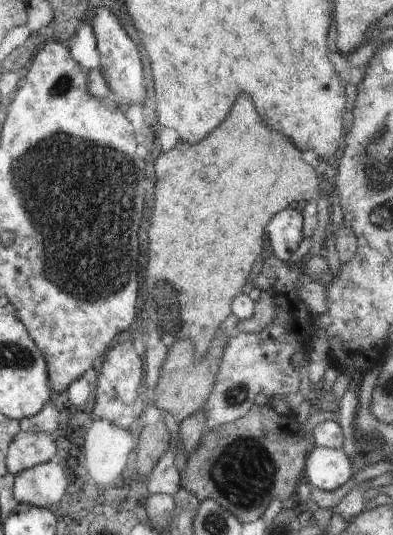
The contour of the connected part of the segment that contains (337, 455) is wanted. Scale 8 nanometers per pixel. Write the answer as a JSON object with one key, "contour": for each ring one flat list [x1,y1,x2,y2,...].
{"contour":[[317,446,307,454,303,478,310,486,319,487,324,491,334,491,348,483,354,474,351,461,343,448]]}

